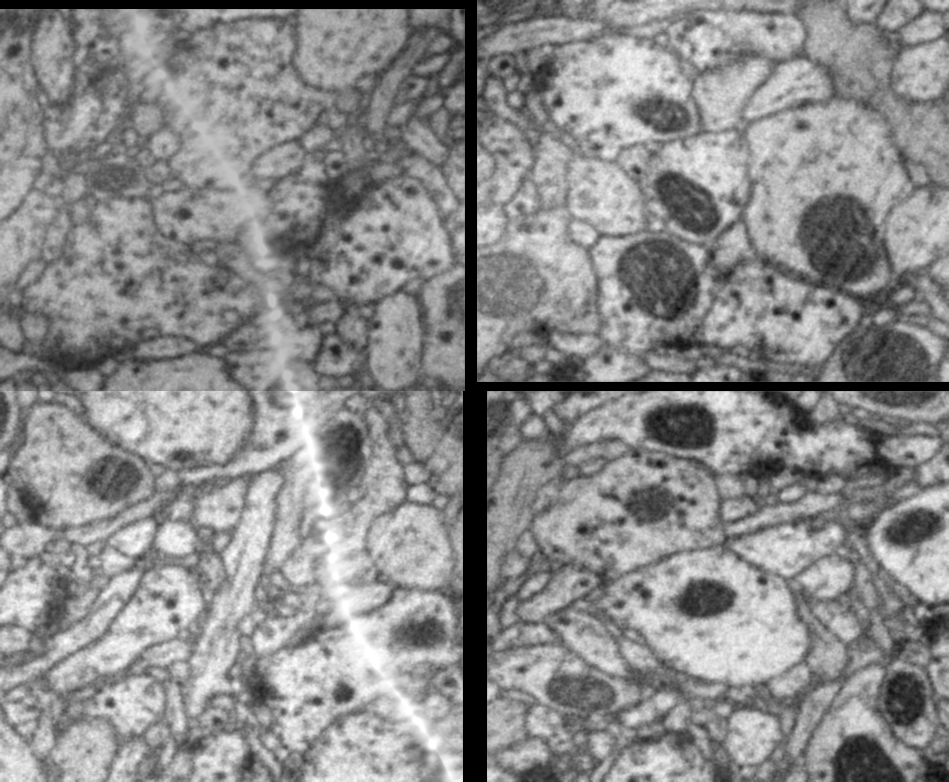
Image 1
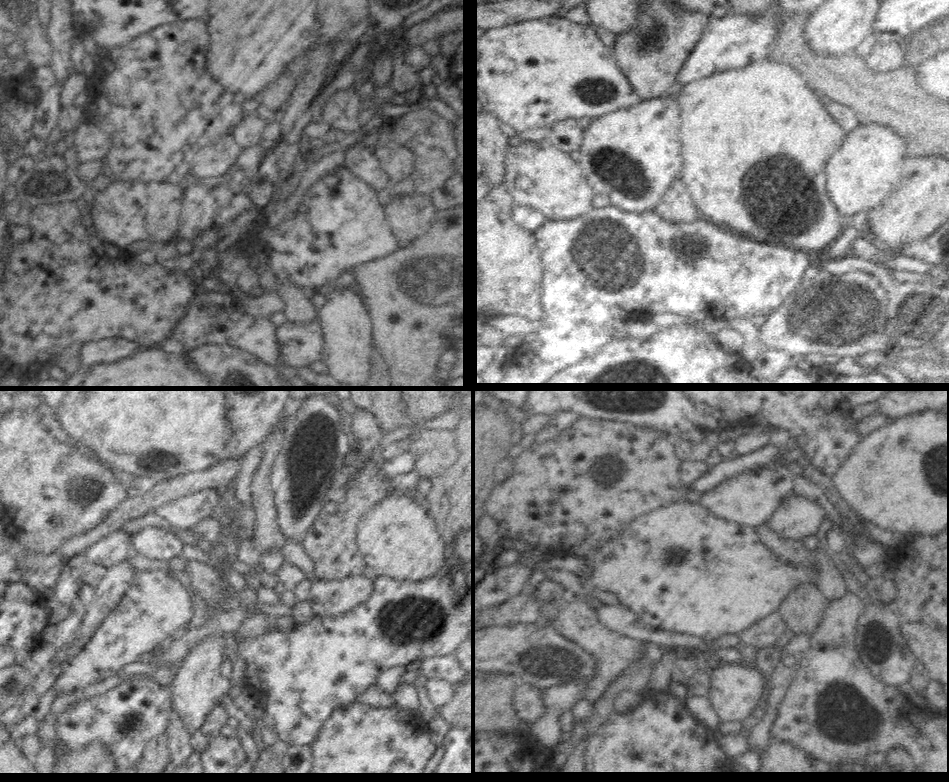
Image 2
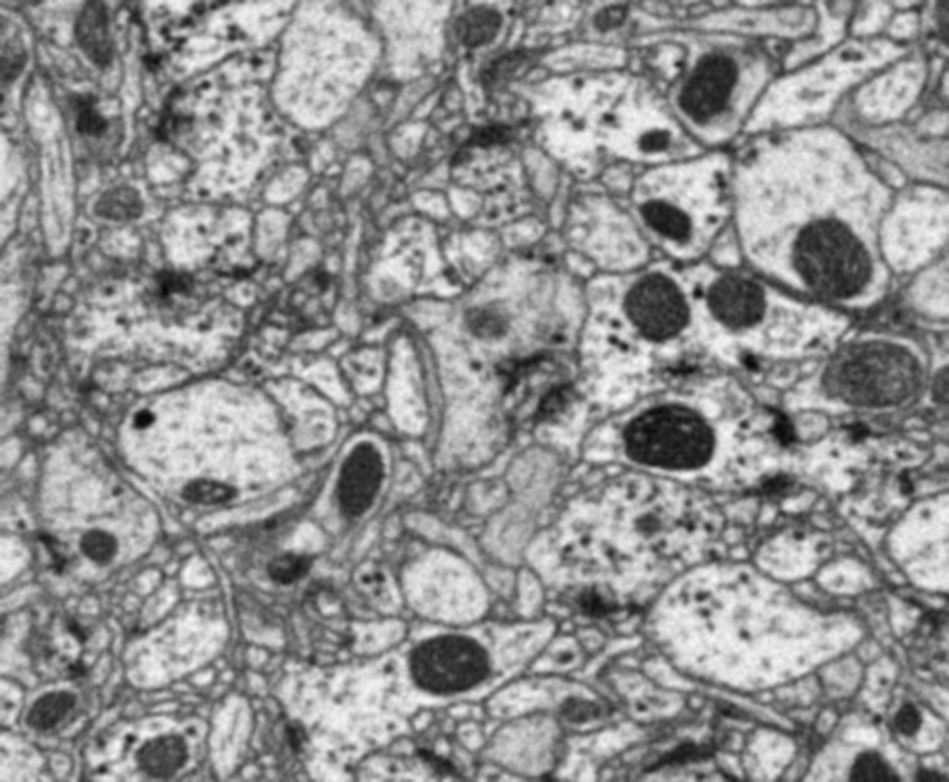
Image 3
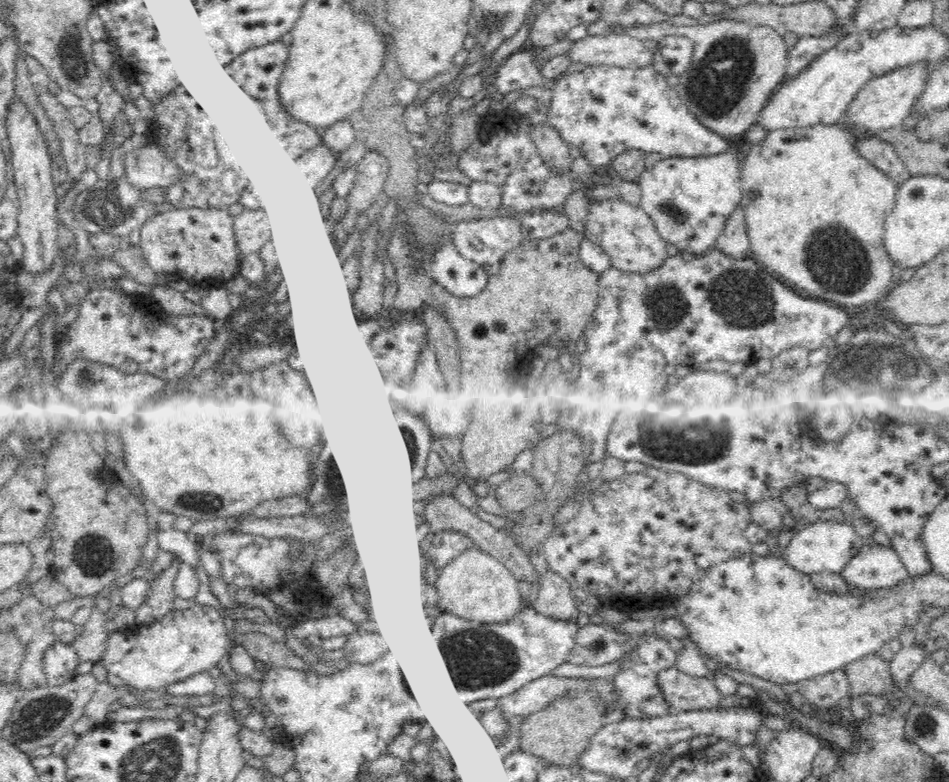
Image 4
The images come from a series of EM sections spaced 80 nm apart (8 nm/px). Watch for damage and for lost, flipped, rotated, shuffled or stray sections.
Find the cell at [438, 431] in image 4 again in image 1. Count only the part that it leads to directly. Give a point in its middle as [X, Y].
[396, 334]

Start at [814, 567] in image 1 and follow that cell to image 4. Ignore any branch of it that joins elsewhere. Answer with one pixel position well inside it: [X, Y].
[874, 567]

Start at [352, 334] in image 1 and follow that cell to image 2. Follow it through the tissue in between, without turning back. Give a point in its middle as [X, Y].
[297, 309]

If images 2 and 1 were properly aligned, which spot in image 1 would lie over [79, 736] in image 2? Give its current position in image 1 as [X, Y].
[81, 723]

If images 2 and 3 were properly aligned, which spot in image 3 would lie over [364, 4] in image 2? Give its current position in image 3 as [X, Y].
[436, 41]

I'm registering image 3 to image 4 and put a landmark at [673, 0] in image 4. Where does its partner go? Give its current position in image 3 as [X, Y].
[662, 7]

